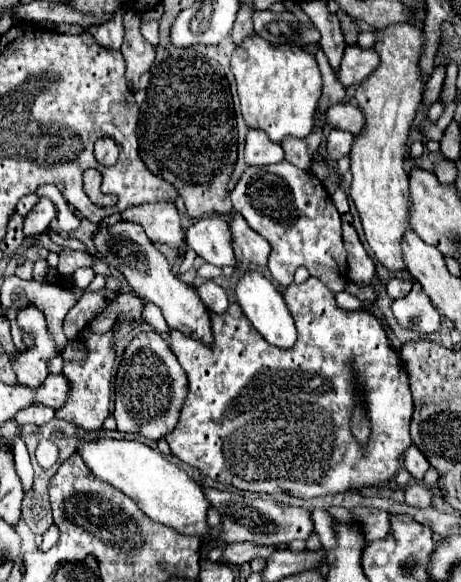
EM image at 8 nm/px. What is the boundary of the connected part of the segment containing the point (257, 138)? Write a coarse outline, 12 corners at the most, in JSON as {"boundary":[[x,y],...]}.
{"boundary":[[260,130],[246,138],[246,164],[268,166],[284,160],[280,144]]}

